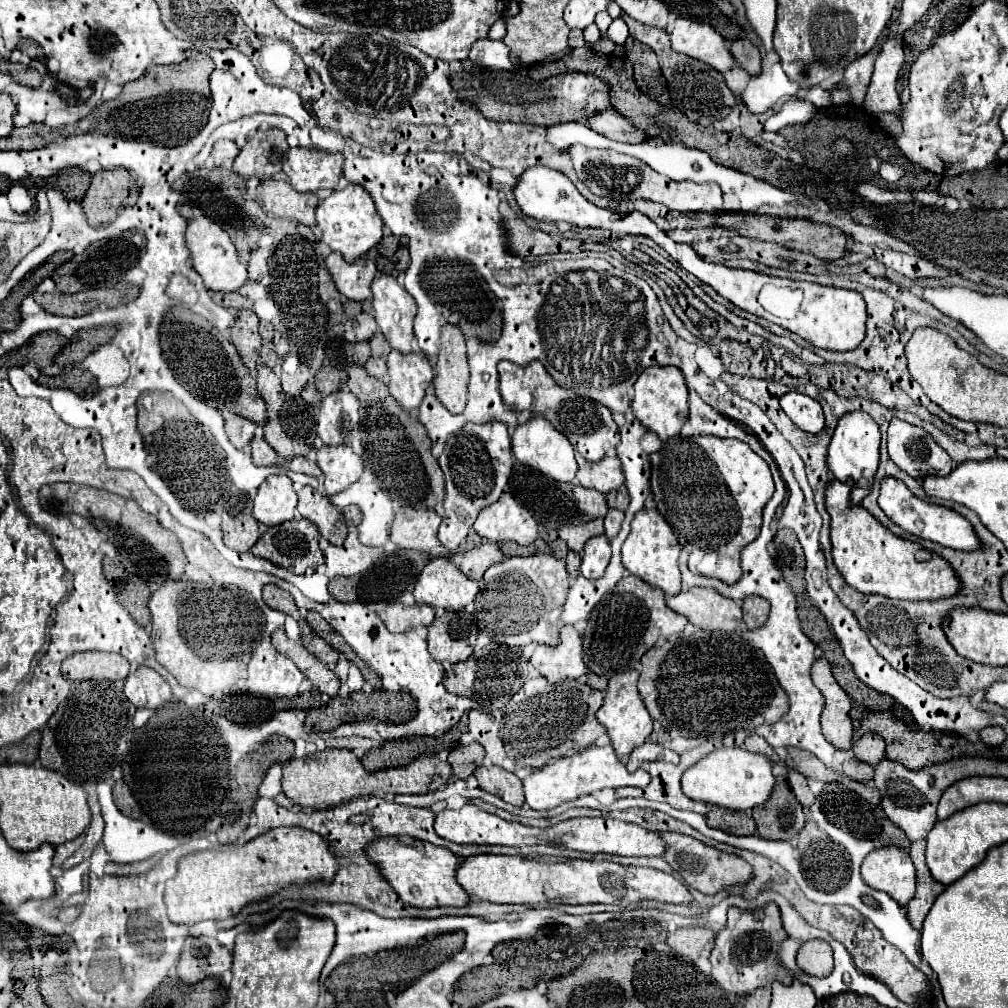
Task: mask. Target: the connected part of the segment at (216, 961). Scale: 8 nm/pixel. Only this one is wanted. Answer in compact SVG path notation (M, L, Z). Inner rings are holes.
M187 936L179 962L177 976L185 982L199 982L207 976L221 976L231 968L231 952L209 936Z

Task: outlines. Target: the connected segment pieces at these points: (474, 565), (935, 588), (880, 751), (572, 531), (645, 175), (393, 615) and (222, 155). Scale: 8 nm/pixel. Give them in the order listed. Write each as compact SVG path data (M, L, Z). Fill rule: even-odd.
M483 540L481 546L465 552L463 556L463 562L461 562L461 570L465 576L473 578L473 580L481 580L485 570L497 562L503 562L505 556L499 548L497 542L489 542L489 540Z
M831 482L827 484L825 504L831 514L831 544L833 562L843 578L855 590L863 594L881 594L895 600L943 600L961 592L963 584L949 562L921 544L903 540L889 532L881 522L877 522L865 508L851 508L849 498L851 482Z
M867 732L853 744L853 752L861 762L867 762L869 766L877 766L879 760L885 758L885 742L879 734Z
M595 518L591 522L585 522L585 524L577 524L577 526L563 526L559 528L559 538L567 542L567 546L573 550L573 552L583 552L583 546L589 538L593 536L599 536L603 534L605 528L603 528L603 518Z
M569 146L567 154L573 160L575 172L579 180L597 196L611 198L611 200L653 200L659 204L665 204L671 210L679 212L717 212L723 210L721 190L715 184L695 184L695 182L671 182L669 178L663 178L661 174L655 174L645 162L625 156L613 150L593 150L585 146Z
M395 602L395 604L389 604L387 610L379 612L379 618L389 626L391 632L403 632L403 630L419 626L419 624L429 626L435 618L435 610L427 604L407 606L407 604Z
M219 140L215 146L213 146L213 152L211 152L211 158L213 158L213 164L215 166L229 166L233 162L233 158L237 156L237 146L235 142L231 140Z

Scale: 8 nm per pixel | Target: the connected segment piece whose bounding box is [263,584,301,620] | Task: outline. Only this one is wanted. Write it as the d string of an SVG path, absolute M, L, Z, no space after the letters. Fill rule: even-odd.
M275 584L263 586L263 602L265 602L269 608L273 608L273 610L279 610L279 612L283 612L283 614L289 614L289 616L293 616L295 620L301 620L293 596L291 596L289 592L281 590L281 588L275 586Z

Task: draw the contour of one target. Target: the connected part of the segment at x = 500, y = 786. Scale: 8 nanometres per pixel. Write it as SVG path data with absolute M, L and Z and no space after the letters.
M479 766L475 770L475 778L479 782L479 788L503 798L505 802L513 804L513 806L523 806L525 798L523 798L523 786L521 780L513 774L507 772L499 766Z

